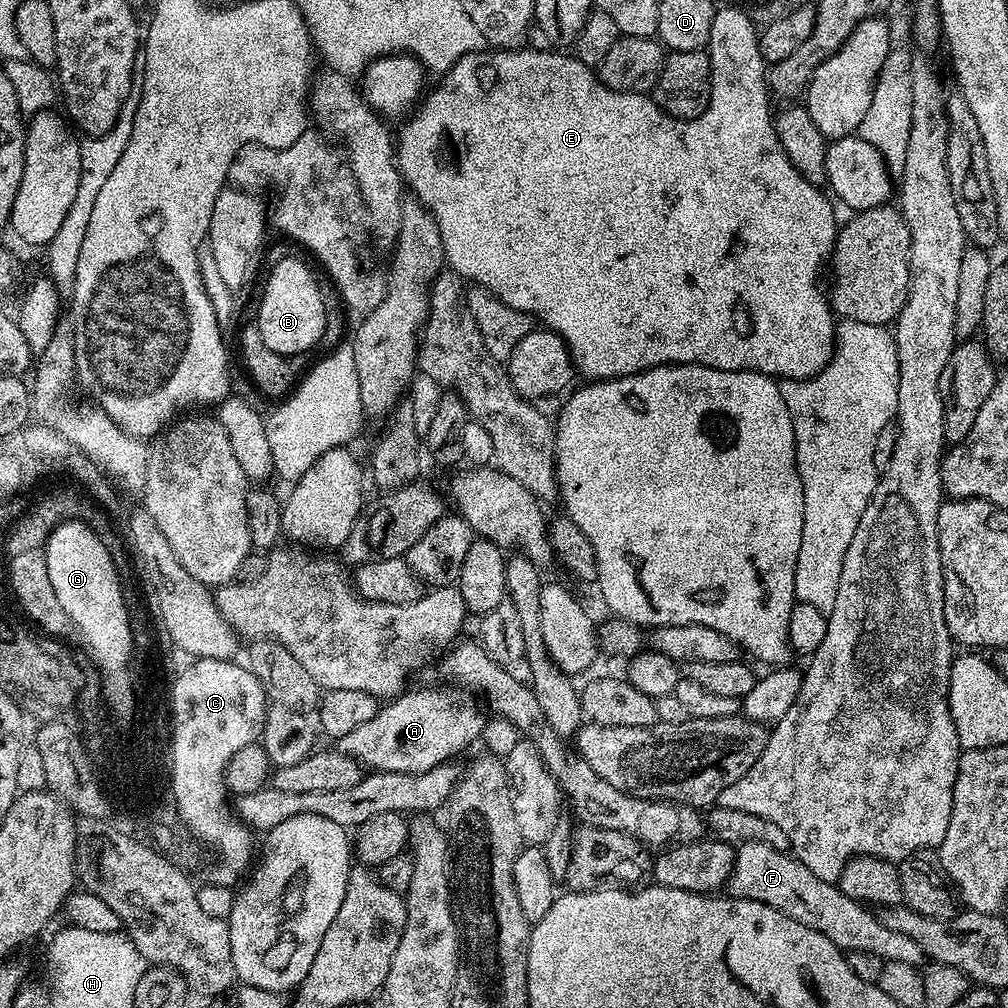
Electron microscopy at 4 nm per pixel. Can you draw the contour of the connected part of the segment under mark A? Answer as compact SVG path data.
M448 688L401 692L389 699L370 722L350 730L350 734L341 738L339 751L374 772L405 772L417 776L434 766L449 763L456 758L452 756L458 755L467 744L475 745L479 741L486 716L480 713L481 705L476 705L471 695L455 696L451 692L453 689Z

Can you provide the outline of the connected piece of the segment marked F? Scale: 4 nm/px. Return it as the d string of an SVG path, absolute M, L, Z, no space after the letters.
M750 842L736 848L734 870L728 876L727 891L735 899L762 902L798 922L802 926L810 926L810 930L818 930L834 946L845 953L854 950L866 950L866 954L878 954L884 961L906 962L917 966L925 963L924 951L906 934L898 934L898 930L890 930L883 924L875 911L869 910L860 901L842 894L836 884L828 884L818 874L810 874L806 866L788 852L774 850L774 846L766 846L762 842Z

